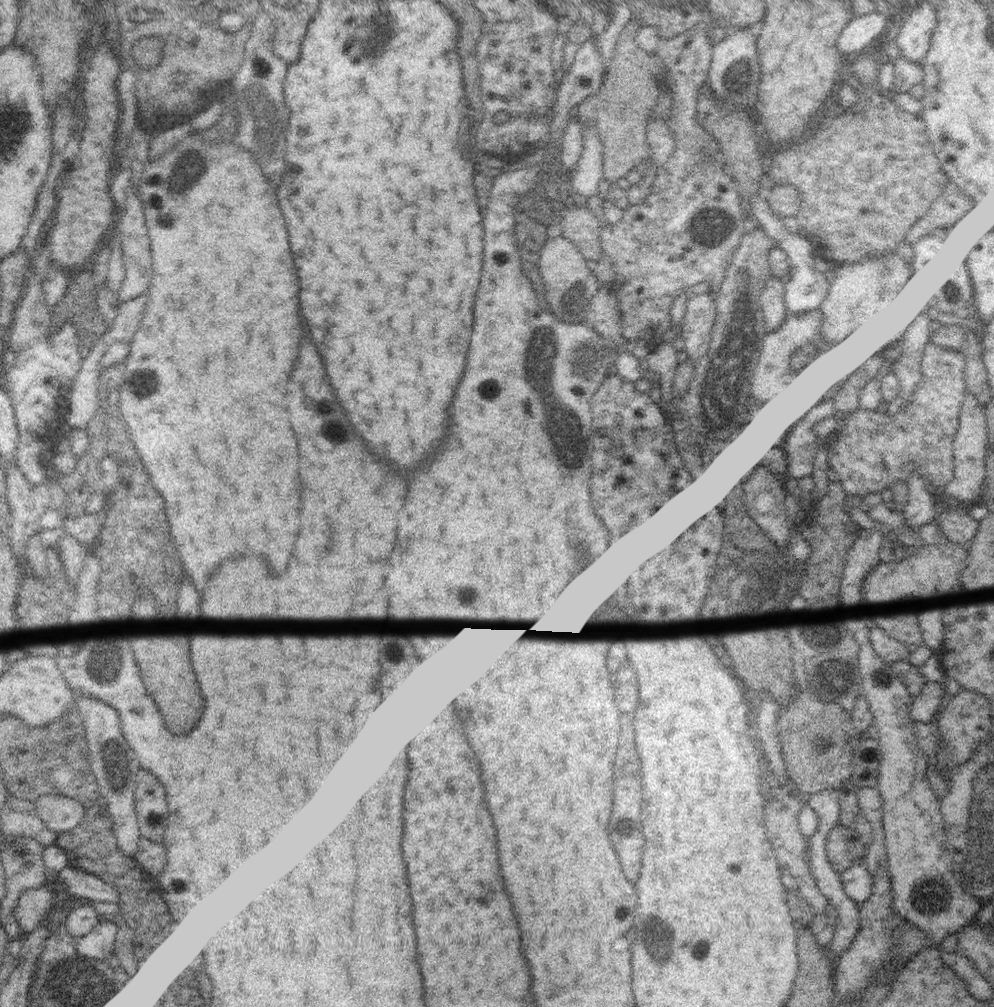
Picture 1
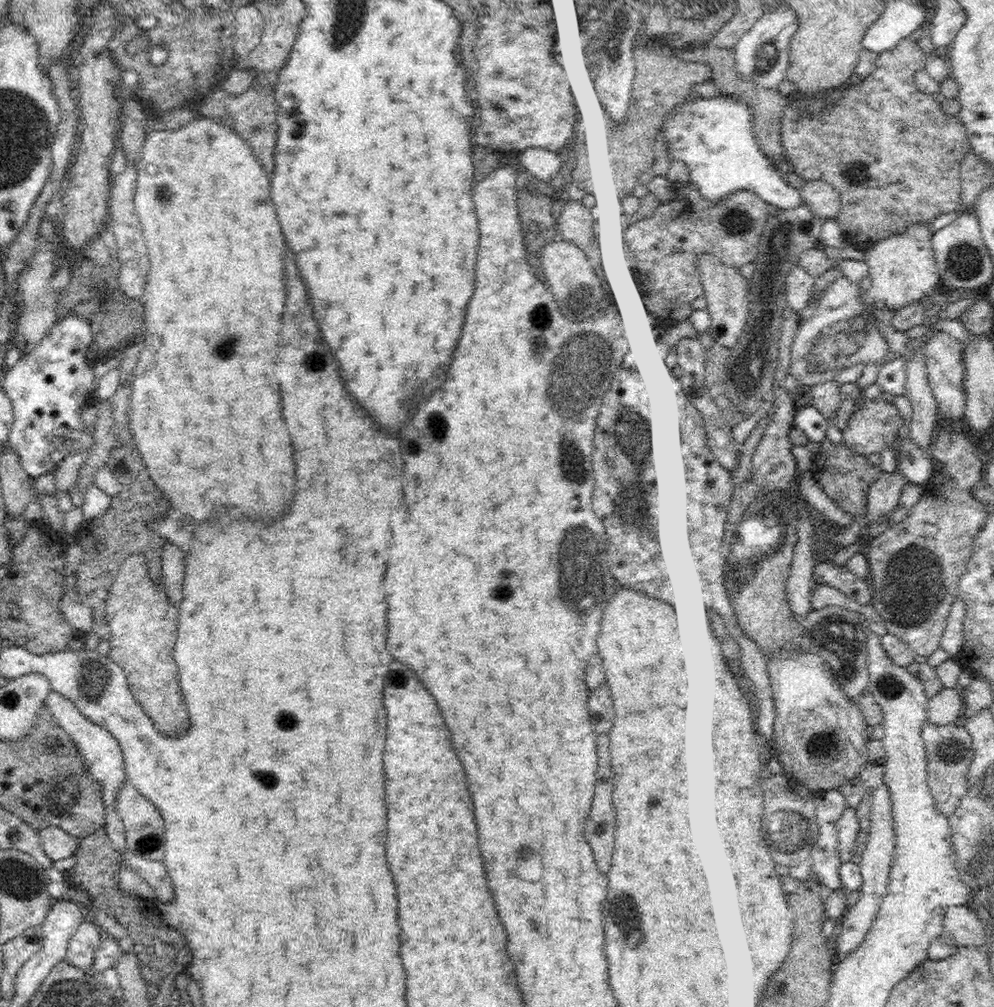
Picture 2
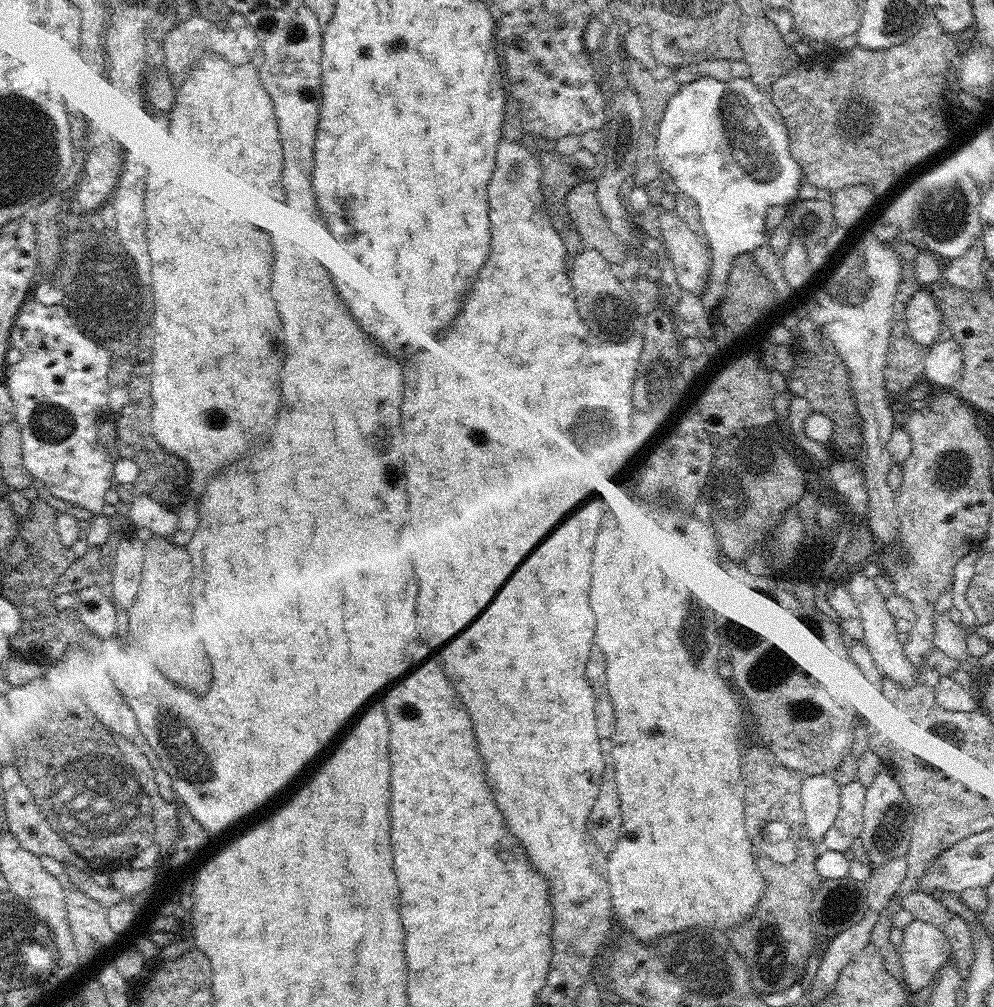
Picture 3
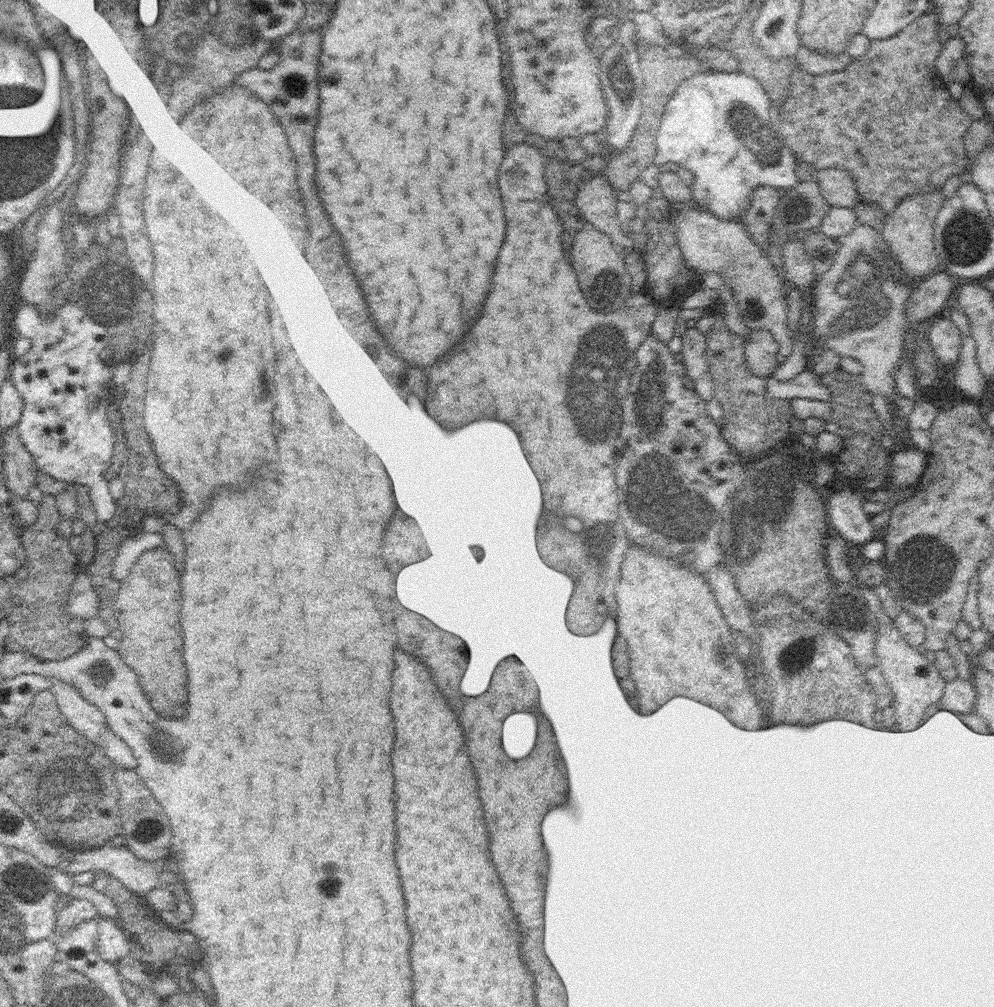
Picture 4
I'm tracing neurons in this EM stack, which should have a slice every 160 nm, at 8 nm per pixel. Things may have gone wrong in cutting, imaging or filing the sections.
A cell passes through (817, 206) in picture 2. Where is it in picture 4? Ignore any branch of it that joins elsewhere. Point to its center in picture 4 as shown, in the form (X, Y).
(837, 186)

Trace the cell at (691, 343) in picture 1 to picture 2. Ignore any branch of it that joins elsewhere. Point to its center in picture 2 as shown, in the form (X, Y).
(727, 292)

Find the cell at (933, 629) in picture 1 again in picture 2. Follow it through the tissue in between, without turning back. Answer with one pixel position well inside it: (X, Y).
(952, 640)

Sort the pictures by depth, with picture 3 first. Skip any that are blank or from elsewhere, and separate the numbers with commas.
3, 4, 2, 1

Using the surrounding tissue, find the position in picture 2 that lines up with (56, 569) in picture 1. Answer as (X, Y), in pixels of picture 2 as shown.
(42, 558)

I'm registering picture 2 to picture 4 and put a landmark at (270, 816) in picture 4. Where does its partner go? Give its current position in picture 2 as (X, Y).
(265, 812)

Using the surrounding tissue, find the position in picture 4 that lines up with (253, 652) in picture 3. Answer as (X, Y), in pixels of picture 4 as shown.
(232, 646)

